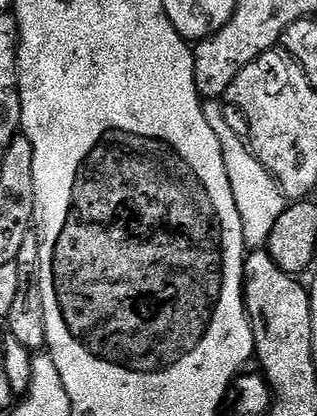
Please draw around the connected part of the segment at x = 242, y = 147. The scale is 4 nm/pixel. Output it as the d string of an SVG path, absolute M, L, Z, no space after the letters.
M208 99L203 102L206 123L214 127L214 135L218 135L218 143L222 147L222 159L226 163L226 175L230 175L230 191L234 191L234 203L238 203L238 215L242 219L242 235L247 244L255 250L263 250L270 239L270 231L274 231L274 223L278 223L278 215L282 215L286 198L280 185L258 163L251 148L246 144L245 138L240 137L232 130L230 122L224 118L225 106L216 99Z

